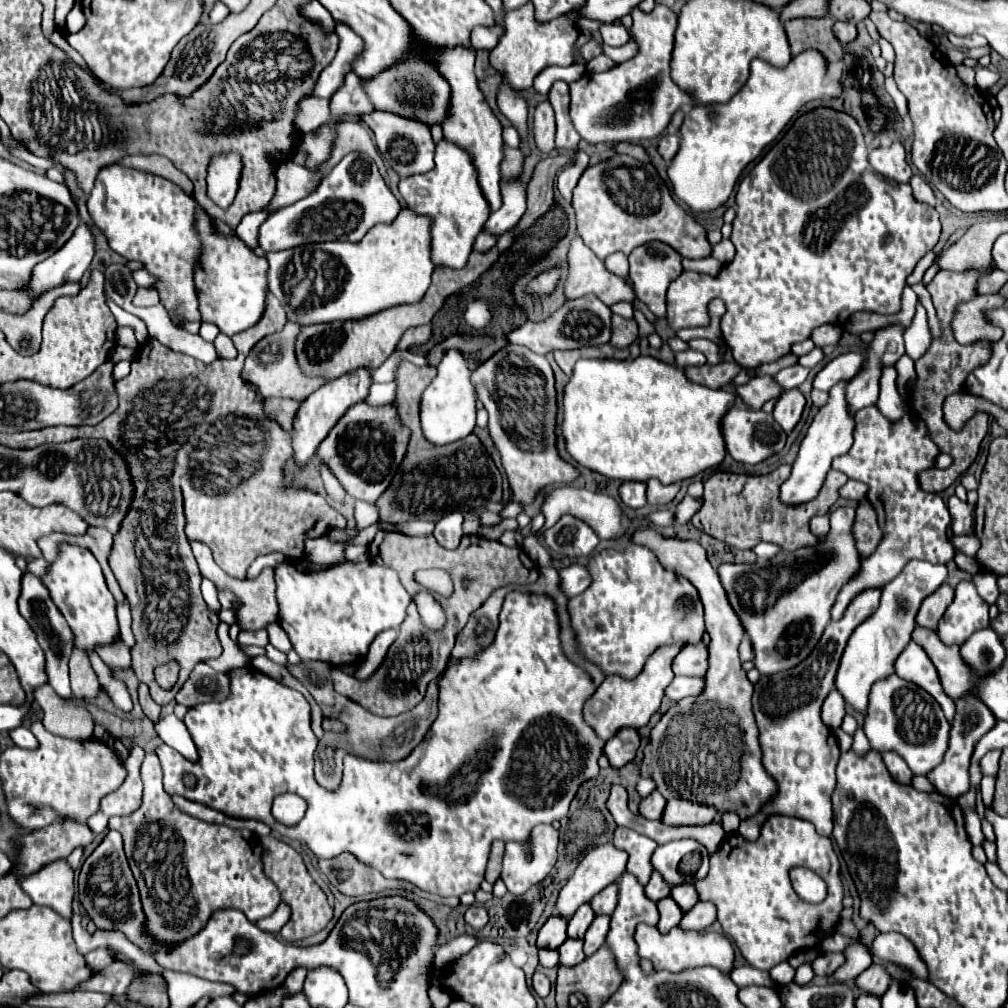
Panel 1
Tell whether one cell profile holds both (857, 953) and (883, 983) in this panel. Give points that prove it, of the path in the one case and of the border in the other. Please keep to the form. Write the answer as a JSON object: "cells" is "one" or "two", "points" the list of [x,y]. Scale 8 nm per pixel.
{"cells":"two","points":[[852,983],[861,973],[863,973],[863,971],[865,971],[865,969],[868,969],[873,964]]}

